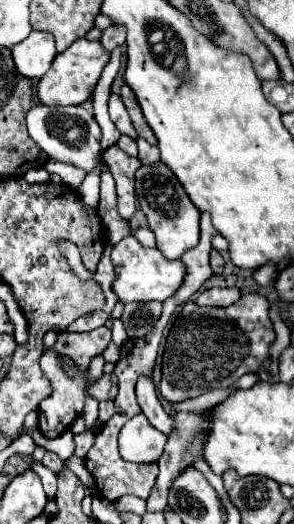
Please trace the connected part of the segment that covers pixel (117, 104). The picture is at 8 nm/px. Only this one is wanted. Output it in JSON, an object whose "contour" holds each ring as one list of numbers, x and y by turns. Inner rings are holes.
{"contour":[[110,94,108,106,110,106,110,118,112,118,112,122,116,124,116,128,120,130,120,134,126,134,126,136,130,136,132,140,136,140,138,134,136,134,136,130,134,130,134,126,132,126,132,120,130,120,130,116,128,116,128,112,126,112,120,96,118,96,118,94]]}

